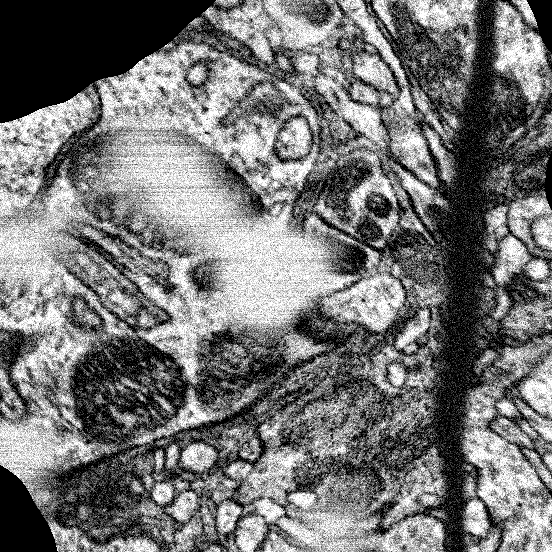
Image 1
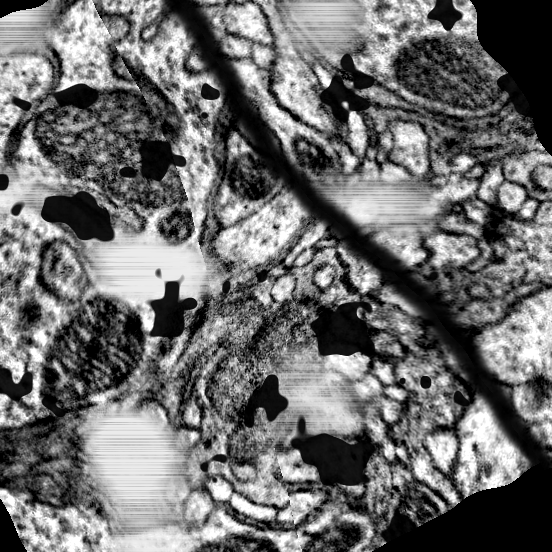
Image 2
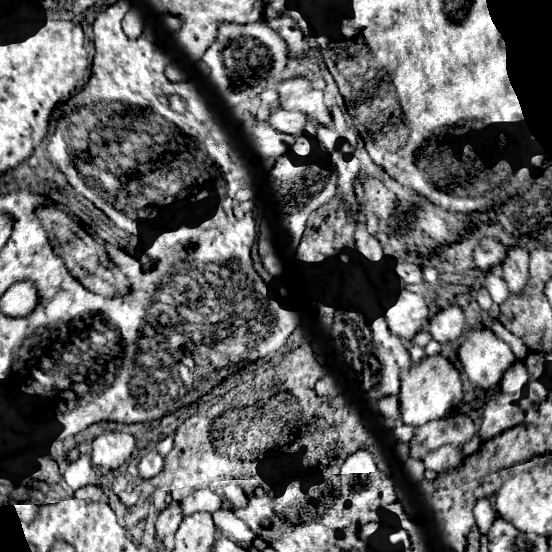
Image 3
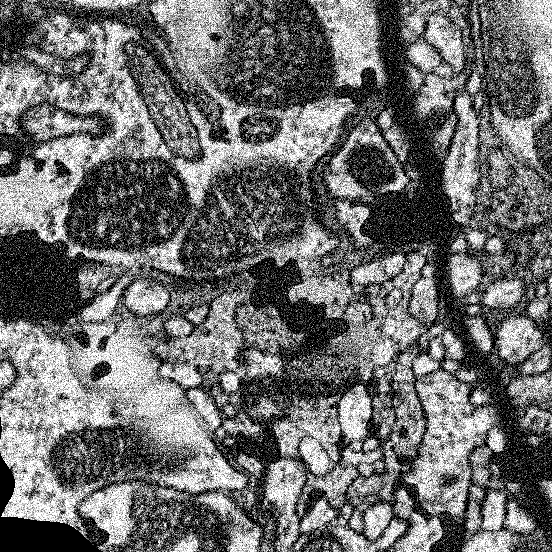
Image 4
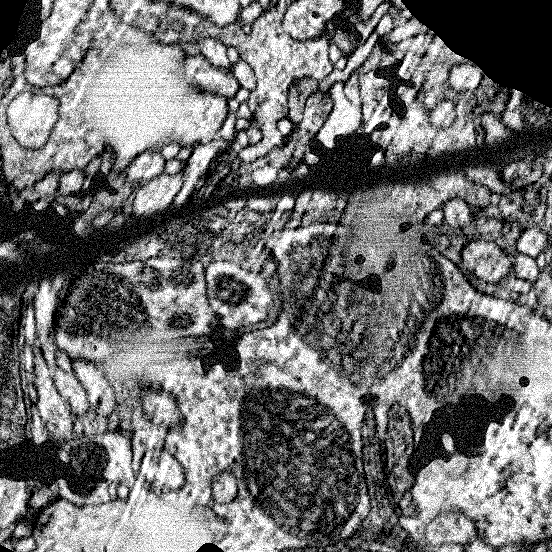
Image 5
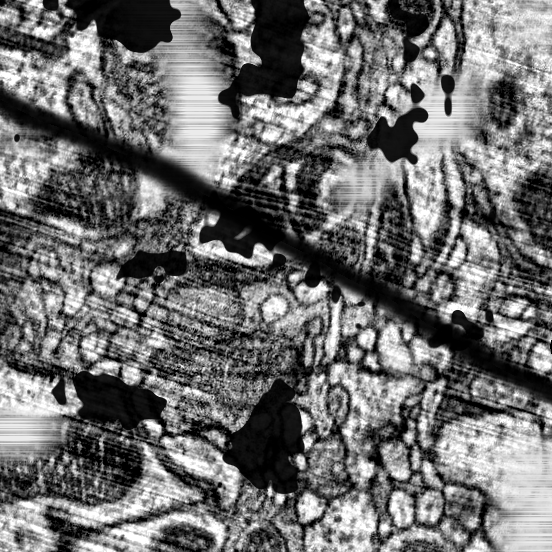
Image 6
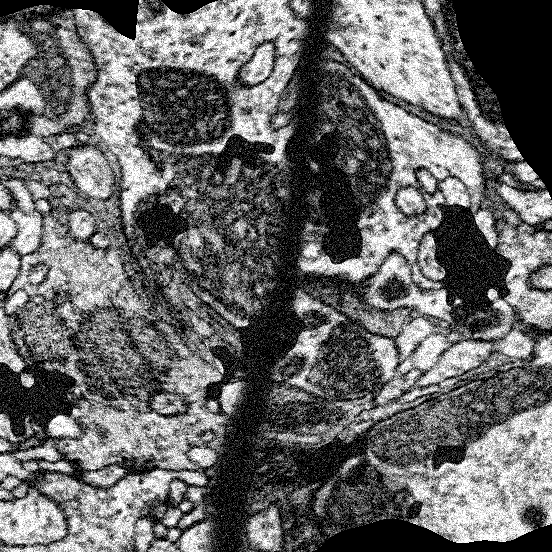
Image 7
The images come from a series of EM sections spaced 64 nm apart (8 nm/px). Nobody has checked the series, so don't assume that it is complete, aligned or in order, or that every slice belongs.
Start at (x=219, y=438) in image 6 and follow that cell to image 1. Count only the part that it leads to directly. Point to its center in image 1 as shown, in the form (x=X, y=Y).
(x=370, y=524)

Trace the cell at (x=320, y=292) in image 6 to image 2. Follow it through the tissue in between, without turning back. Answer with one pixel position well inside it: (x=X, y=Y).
(x=306, y=257)

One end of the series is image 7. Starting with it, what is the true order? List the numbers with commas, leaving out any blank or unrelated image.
7, 5, 3, 4, 1, 2, 6

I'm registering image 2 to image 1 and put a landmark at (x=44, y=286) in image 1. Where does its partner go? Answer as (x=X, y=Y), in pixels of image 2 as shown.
(x=32, y=244)

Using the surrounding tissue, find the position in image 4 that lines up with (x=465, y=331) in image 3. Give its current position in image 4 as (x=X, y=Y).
(x=510, y=306)

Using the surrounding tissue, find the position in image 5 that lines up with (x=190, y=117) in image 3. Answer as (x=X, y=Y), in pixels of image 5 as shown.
(x=225, y=470)

